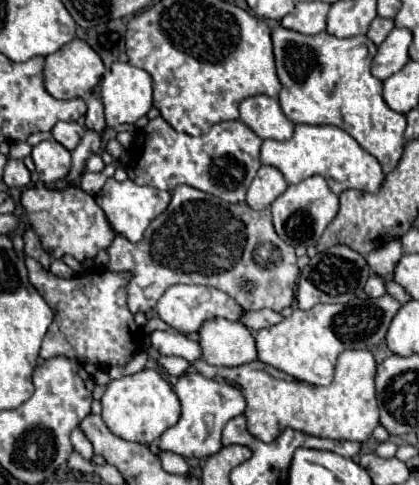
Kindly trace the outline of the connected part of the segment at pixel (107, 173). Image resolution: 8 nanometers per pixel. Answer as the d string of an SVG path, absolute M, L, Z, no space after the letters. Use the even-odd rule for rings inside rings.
M117 159L117 161L113 161L111 165L105 165L105 169L99 171L99 173L89 173L89 171L85 171L85 173L81 175L81 189L87 191L89 195L95 195L95 193L105 185L105 181L107 181L109 177L113 177L115 169L121 167L121 165L123 165L123 163Z

